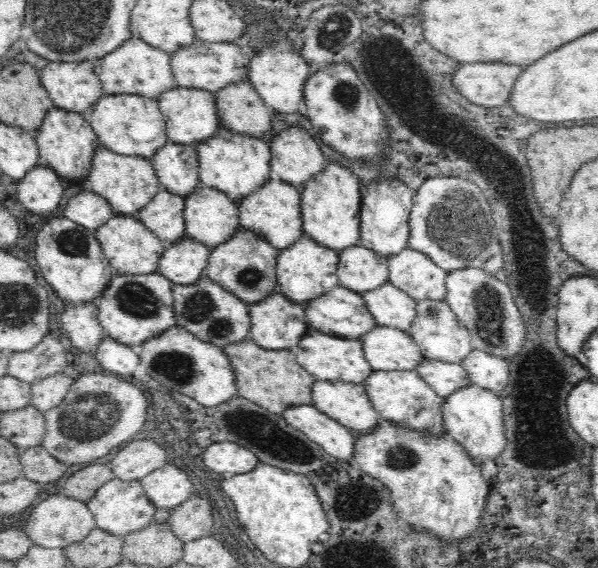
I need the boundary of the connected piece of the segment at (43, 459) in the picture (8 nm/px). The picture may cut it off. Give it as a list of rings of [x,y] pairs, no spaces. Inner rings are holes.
[[[42,445],[20,451],[22,475],[31,481],[51,483],[65,475],[68,465],[55,459]]]

